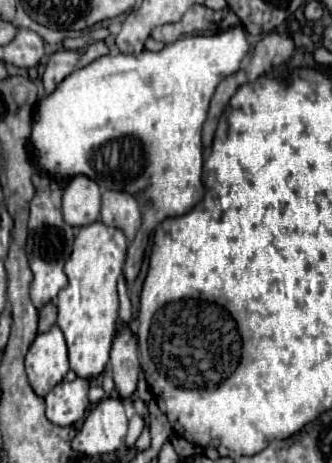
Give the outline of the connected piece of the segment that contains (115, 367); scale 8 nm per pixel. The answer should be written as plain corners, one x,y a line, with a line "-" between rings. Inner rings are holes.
121,327
119,333
115,335
109,365
115,381
115,391
119,393
121,399
129,399
137,389
137,375
139,375
137,345
129,327

